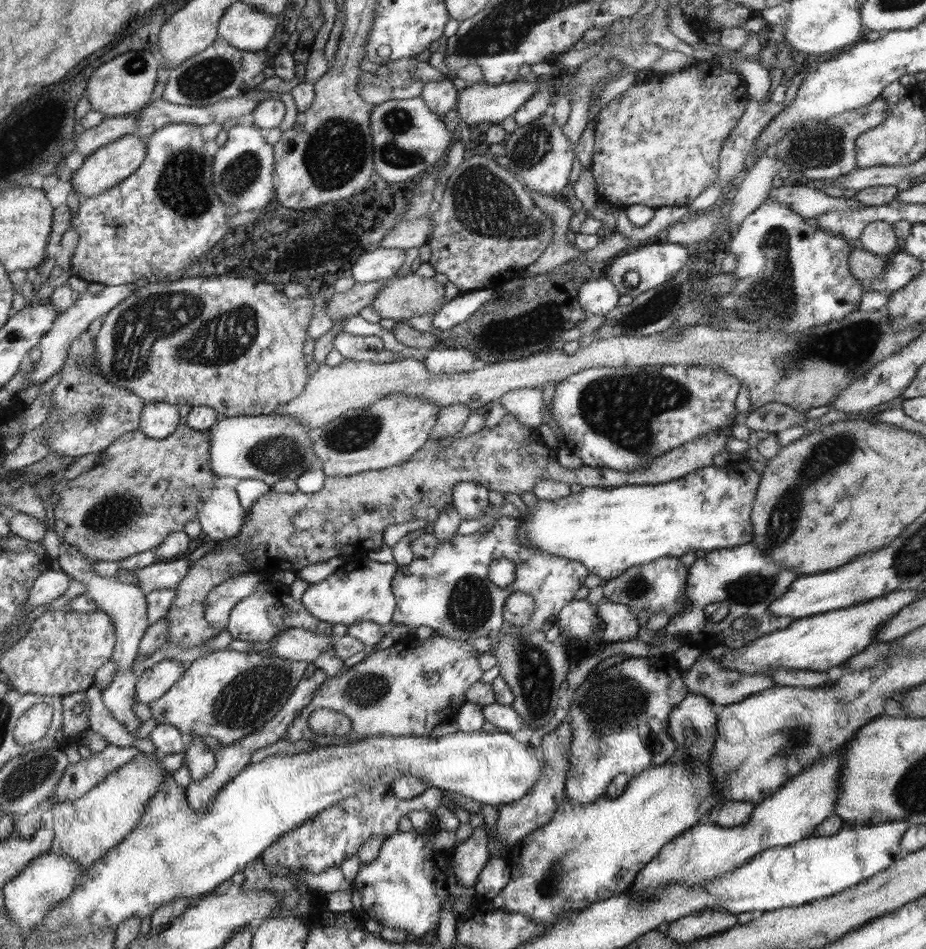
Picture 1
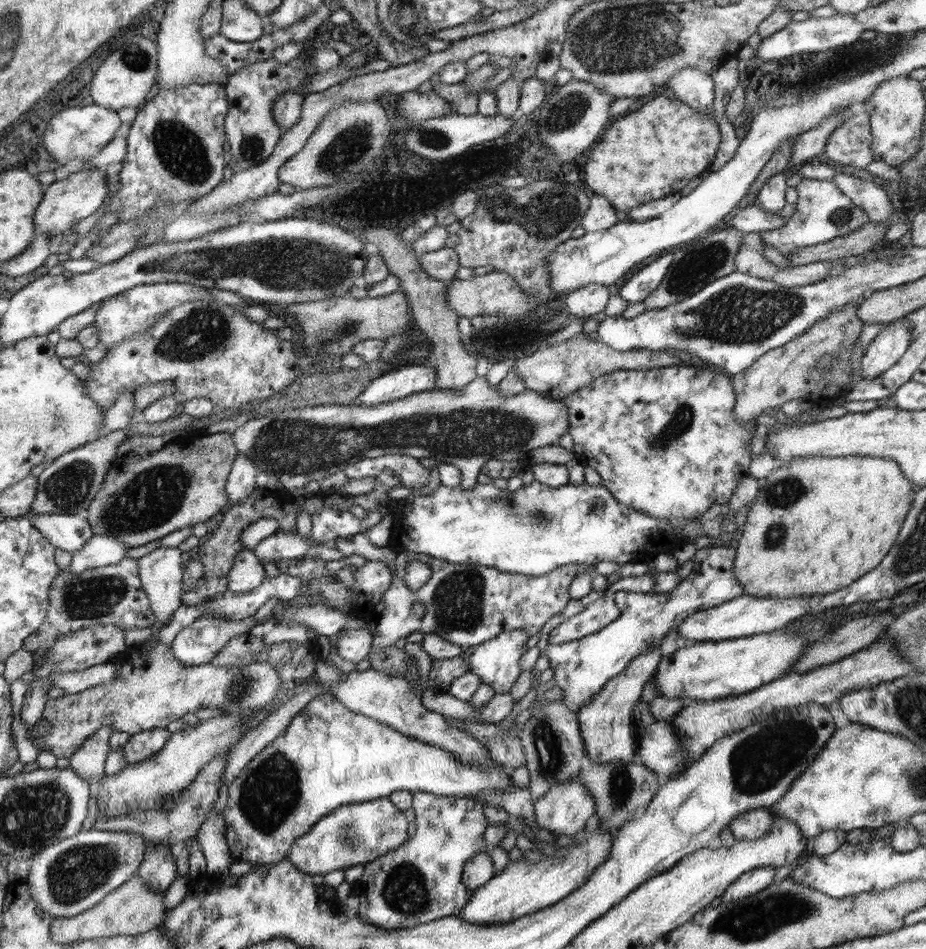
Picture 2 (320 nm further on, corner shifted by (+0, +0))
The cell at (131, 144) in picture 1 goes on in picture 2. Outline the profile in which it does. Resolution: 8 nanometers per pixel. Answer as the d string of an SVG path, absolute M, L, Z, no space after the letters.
M96 166L76 170L63 180L54 181L44 194L42 204L36 210L34 216L35 234L47 234L53 238L61 237L63 233L70 232L70 229L82 218L88 218L94 214L106 198L109 192L106 183L106 174Z

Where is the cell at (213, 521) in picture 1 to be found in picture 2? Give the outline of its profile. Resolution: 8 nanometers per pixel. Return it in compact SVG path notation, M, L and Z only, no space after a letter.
M239 453L231 466L231 474L227 480L227 495L229 505L237 505L241 500L250 496L257 486L256 477L259 474L259 468L255 462L245 454Z

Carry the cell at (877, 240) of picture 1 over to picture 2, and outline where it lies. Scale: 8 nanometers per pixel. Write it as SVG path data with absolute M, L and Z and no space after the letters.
M836 172L832 181L855 206L866 212L870 221L888 223L890 226L890 218L896 212L884 188L874 182L842 172Z

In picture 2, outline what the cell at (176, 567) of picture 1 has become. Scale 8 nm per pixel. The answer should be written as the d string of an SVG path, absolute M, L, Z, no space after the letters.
M132 558L82 574L72 574L66 569L60 573L50 588L50 612L43 624L26 639L24 647L32 652L35 660L40 660L58 637L92 625L116 625L122 630L155 625L152 606L145 601L140 587L137 562Z

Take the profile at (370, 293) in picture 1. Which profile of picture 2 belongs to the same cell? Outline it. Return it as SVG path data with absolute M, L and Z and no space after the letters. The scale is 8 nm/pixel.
M450 247L420 254L419 263L427 275L445 283L454 279L456 271L461 266L458 253Z

